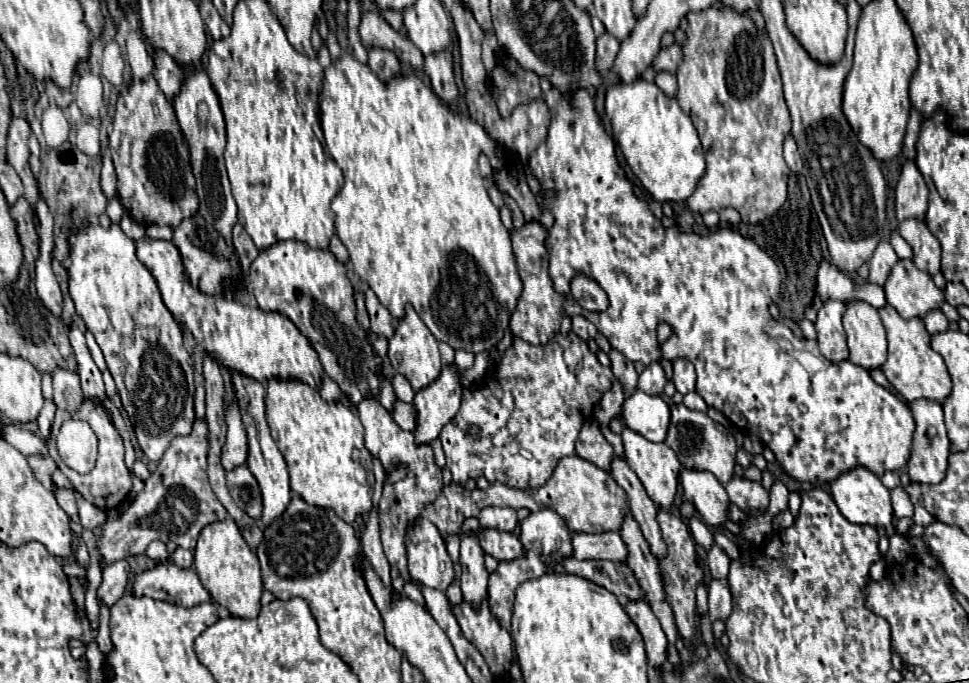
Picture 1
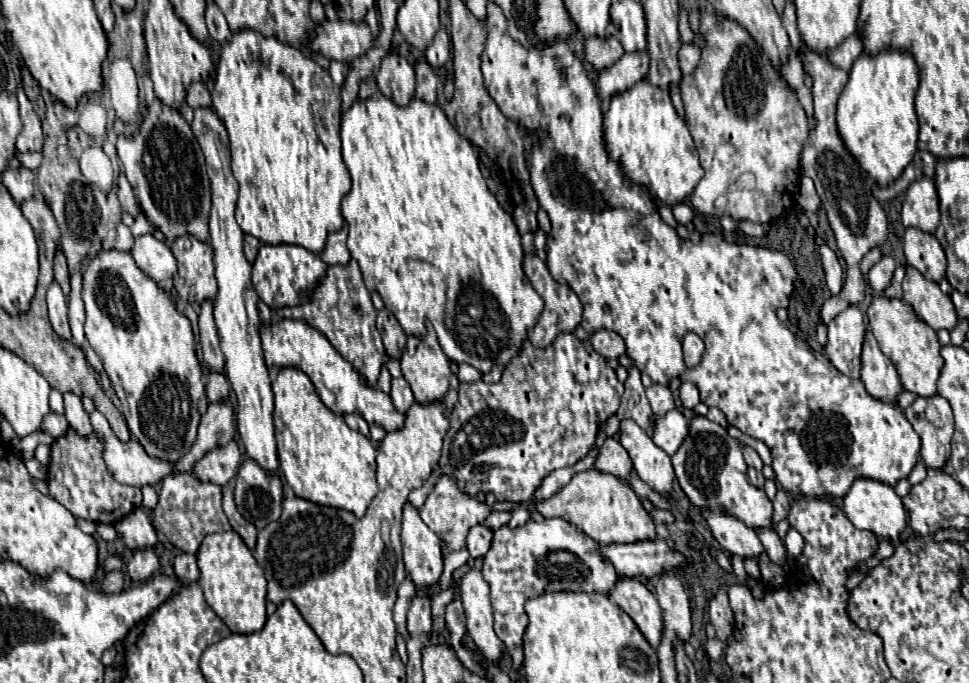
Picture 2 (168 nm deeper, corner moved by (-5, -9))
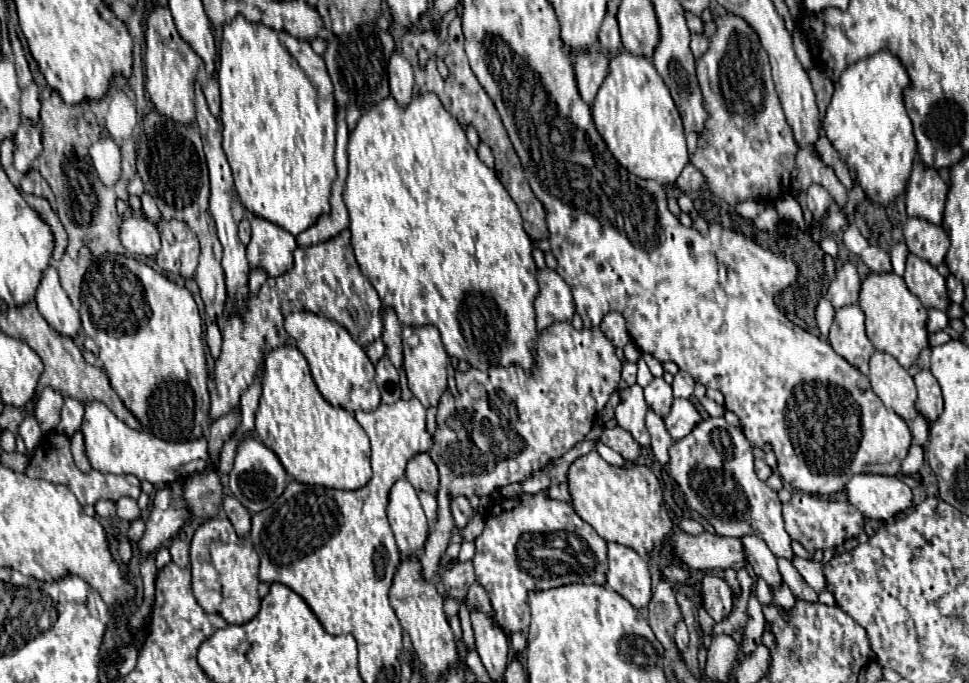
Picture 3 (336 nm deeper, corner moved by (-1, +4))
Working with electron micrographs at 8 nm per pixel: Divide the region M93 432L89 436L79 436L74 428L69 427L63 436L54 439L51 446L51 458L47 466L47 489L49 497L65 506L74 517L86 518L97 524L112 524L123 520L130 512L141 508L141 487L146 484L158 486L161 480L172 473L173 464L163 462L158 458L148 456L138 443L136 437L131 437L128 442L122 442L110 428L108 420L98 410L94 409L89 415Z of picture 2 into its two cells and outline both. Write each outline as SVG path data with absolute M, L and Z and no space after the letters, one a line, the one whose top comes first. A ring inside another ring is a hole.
M94 409L94 412L91 412L89 418L94 428L93 430L103 438L103 443L106 445L106 448L103 449L103 460L106 461L106 467L110 470L111 476L114 476L118 483L135 487L144 487L146 484L158 486L158 483L165 476L172 473L173 464L148 456L142 445L136 440L136 437L132 436L128 442L122 442L117 438L112 433L108 420L98 410Z
M69 427L63 436L54 439L51 458L47 466L49 497L65 506L74 517L86 518L97 524L112 524L123 520L130 512L141 508L141 487L118 483L103 460L103 438L95 431L89 436L79 436Z

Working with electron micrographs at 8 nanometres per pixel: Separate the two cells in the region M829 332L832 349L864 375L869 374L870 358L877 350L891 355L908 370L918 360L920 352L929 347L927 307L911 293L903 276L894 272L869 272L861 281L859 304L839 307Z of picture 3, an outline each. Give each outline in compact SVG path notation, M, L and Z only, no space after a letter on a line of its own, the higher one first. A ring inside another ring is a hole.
M869 272L861 281L859 307L865 316L865 331L874 348L891 355L904 369L918 360L920 352L929 347L927 330L927 307L924 307L904 283L903 276L894 272Z
M859 304L839 307L829 331L832 349L864 375L869 374L869 362L875 351L865 331L865 316Z

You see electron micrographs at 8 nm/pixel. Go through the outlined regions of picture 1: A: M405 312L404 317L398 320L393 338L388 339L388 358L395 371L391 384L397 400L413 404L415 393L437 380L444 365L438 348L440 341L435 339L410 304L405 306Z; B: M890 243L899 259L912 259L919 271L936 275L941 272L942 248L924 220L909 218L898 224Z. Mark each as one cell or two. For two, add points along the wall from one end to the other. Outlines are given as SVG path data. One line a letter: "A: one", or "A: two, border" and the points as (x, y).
A: two, border (395, 372), (402, 374), (415, 392)
B: two, border (898, 230), (897, 232), (910, 247), (912, 258)

